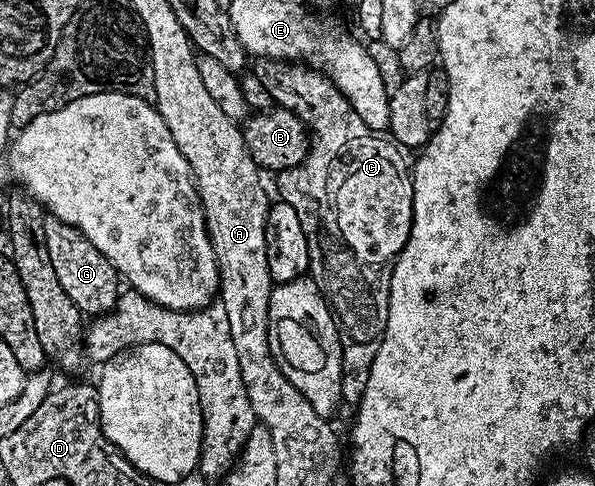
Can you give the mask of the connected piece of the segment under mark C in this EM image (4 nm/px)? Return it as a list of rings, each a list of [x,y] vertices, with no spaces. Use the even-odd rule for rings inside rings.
[[[258,58],[251,71],[259,77],[264,88],[271,93],[276,106],[293,111],[309,128],[311,142],[305,160],[297,167],[276,172],[280,202],[291,205],[299,213],[303,233],[307,237],[310,278],[321,290],[321,296],[329,303],[329,309],[337,321],[341,342],[341,398],[347,404],[361,402],[363,389],[367,389],[367,377],[371,377],[371,365],[379,353],[379,345],[387,329],[389,294],[394,260],[407,245],[407,237],[413,224],[413,176],[410,164],[405,164],[402,148],[384,134],[363,125],[363,117],[351,109],[347,97],[320,70],[308,71],[297,61],[278,61]]]

